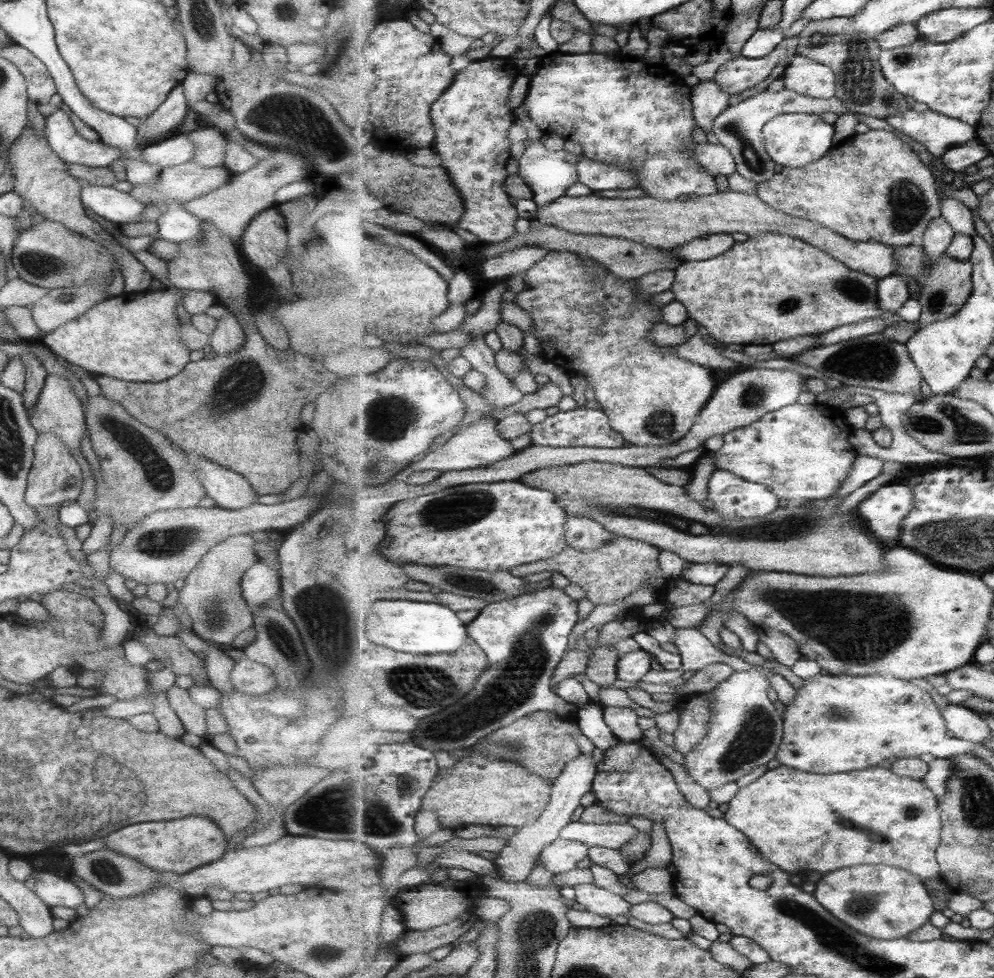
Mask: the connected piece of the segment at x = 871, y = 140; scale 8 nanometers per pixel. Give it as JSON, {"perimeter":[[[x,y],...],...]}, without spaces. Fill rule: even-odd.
{"perimeter":[[[871,130],[866,134],[858,135],[856,138],[851,137],[839,146],[836,146],[836,148],[828,153],[825,158],[818,162],[814,162],[809,166],[804,166],[802,168],[785,167],[783,171],[776,174],[772,180],[759,183],[757,194],[760,198],[764,199],[767,204],[775,207],[777,211],[783,211],[785,214],[818,222],[819,224],[823,224],[844,235],[846,238],[862,242],[883,242],[884,244],[896,247],[924,245],[928,227],[934,219],[942,217],[944,206],[943,195],[938,191],[938,181],[936,181],[936,176],[934,176],[929,166],[920,160],[918,153],[912,150],[898,134],[886,132],[886,130]]]}

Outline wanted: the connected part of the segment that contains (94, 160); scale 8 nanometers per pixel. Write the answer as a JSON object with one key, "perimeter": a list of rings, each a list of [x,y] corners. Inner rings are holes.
{"perimeter":[[[64,110],[46,117],[46,141],[50,149],[64,162],[87,167],[108,167],[122,158],[120,150],[101,141],[82,138]]]}

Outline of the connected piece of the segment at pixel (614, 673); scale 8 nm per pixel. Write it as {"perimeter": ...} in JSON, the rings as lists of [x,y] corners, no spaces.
{"perimeter":[[[600,645],[593,650],[587,668],[587,676],[597,685],[607,686],[619,678],[619,660],[621,653],[608,645]]]}

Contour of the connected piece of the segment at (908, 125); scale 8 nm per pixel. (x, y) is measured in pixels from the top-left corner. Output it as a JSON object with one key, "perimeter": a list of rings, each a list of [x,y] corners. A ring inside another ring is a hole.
{"perimeter":[[[911,109],[904,115],[890,116],[886,120],[900,133],[925,145],[938,159],[948,151],[978,138],[978,126],[971,126],[930,109],[926,113]]]}

